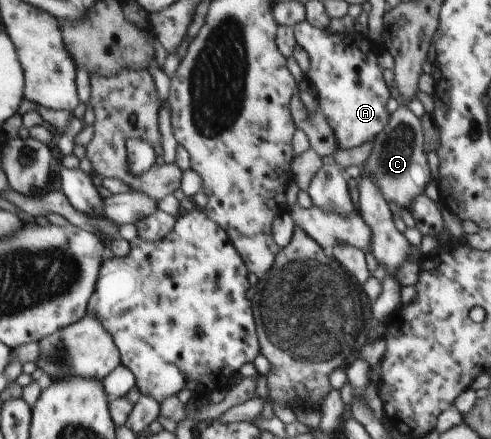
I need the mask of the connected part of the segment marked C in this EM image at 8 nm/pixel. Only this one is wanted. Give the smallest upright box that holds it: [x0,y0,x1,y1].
[360,106,434,210]

